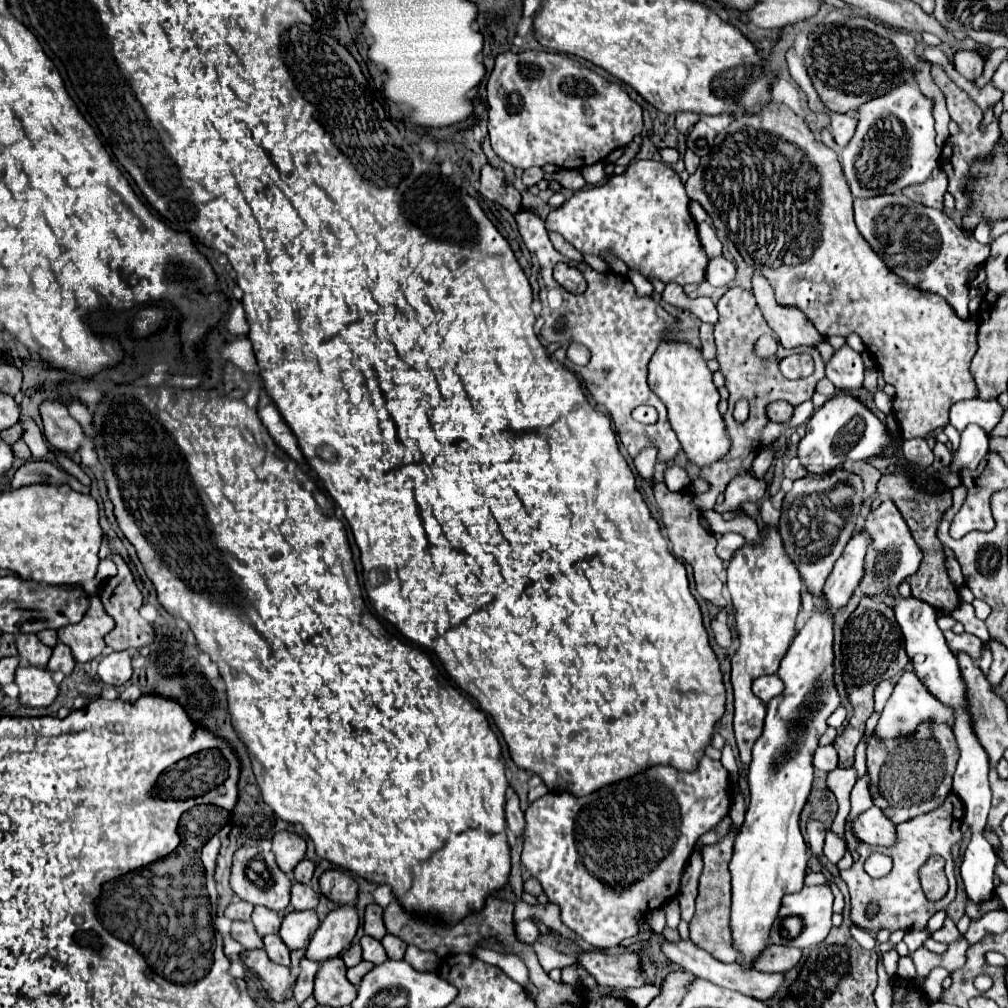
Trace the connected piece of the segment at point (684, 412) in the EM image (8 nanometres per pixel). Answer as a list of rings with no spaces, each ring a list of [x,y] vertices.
[[[684,341],[662,343],[648,363],[648,385],[666,405],[668,423],[692,465],[702,469],[728,455],[730,435],[724,417],[718,413],[720,395],[712,383],[712,371],[706,367],[706,359],[696,347]]]

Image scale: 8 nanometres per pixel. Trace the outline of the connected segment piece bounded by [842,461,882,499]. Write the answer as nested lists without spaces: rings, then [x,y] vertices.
[[[844,461],[842,467],[844,467],[846,471],[850,471],[850,473],[858,473],[858,475],[862,477],[864,487],[866,487],[864,499],[868,499],[868,497],[876,491],[876,483],[878,483],[878,479],[882,477],[878,469],[874,469],[872,465],[868,465],[868,463],[864,463],[864,461]]]

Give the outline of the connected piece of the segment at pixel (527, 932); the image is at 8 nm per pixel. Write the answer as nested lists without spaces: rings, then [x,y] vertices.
[[[518,921],[516,923],[516,939],[526,945],[532,945],[534,941],[540,939],[540,931],[532,921]]]

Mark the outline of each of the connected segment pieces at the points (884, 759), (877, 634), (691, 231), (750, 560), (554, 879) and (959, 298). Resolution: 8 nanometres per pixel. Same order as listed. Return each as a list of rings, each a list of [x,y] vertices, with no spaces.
[[[922,725],[912,737],[904,737],[900,741],[878,741],[874,735],[868,743],[868,771],[872,781],[872,799],[874,805],[884,811],[894,823],[904,823],[908,819],[914,819],[918,815],[930,813],[938,809],[944,799],[952,791],[952,775],[956,771],[960,749],[956,743],[954,733],[948,729],[948,725]]]
[[[864,595],[860,599],[860,605],[856,611],[850,615],[846,627],[844,627],[844,641],[842,641],[842,653],[844,653],[844,679],[848,687],[848,697],[854,705],[854,715],[850,717],[846,729],[836,737],[834,747],[838,751],[838,765],[840,767],[850,767],[854,763],[854,749],[864,733],[866,719],[872,715],[874,707],[874,687],[884,681],[892,679],[898,673],[906,669],[908,655],[904,649],[904,637],[900,633],[900,627],[894,621],[894,613],[888,605],[876,601],[874,597]]]
[[[634,159],[622,175],[612,175],[602,185],[580,189],[562,207],[552,209],[546,217],[546,229],[560,233],[584,255],[600,257],[602,253],[610,253],[622,259],[630,269],[642,273],[646,279],[658,279],[662,283],[674,281],[678,285],[700,285],[706,281],[708,259],[700,245],[688,203],[690,199],[684,191],[684,183],[672,167],[666,167],[662,161]]]
[[[770,527],[768,535],[762,535],[762,545],[744,545],[734,553],[728,565],[728,591],[734,603],[736,631],[740,647],[732,657],[732,685],[736,699],[734,713],[734,733],[740,751],[740,761],[748,765],[750,749],[762,733],[766,705],[752,693],[750,685],[760,675],[770,675],[778,671],[780,659],[786,655],[790,641],[796,635],[794,623],[800,611],[800,591],[802,581],[784,553],[782,539],[776,527]]]
[[[702,757],[700,765],[694,773],[682,773],[682,771],[672,769],[672,767],[652,767],[652,769],[648,769],[648,771],[644,771],[628,781],[620,781],[616,785],[604,787],[588,797],[574,797],[570,793],[556,793],[556,795],[548,793],[548,795],[540,797],[538,801],[530,803],[530,807],[526,809],[526,835],[524,835],[522,865],[528,869],[530,877],[540,881],[542,891],[548,897],[548,901],[556,903],[560,907],[560,921],[568,929],[572,929],[580,939],[588,941],[594,947],[600,947],[600,949],[616,947],[624,939],[630,939],[638,933],[638,921],[642,917],[646,917],[656,907],[662,907],[666,903],[666,899],[676,897],[676,893],[680,891],[684,867],[690,859],[690,853],[694,851],[698,837],[702,837],[706,831],[714,829],[728,815],[730,805],[732,805],[732,791],[730,791],[730,783],[728,783],[728,771],[720,761],[712,761],[710,757]]]
[[[902,193],[856,199],[854,217],[860,235],[890,271],[912,287],[942,295],[958,317],[968,319],[970,273],[988,259],[990,243],[978,243],[972,233],[958,227],[946,213],[914,203]]]

